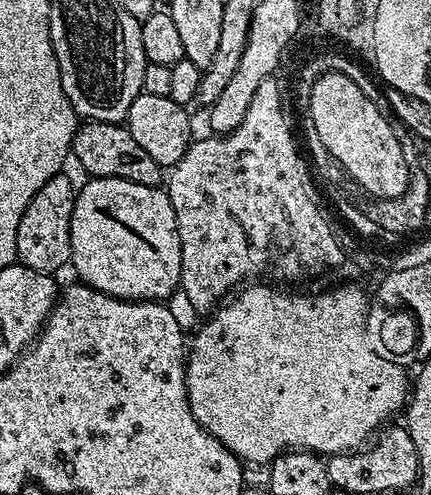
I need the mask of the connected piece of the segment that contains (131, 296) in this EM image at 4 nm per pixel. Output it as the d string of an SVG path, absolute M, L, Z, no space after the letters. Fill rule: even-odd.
M98 176L86 181L74 195L71 210L69 264L77 271L76 279L88 288L120 300L168 301L181 282L181 243L168 191L139 186L114 176Z

